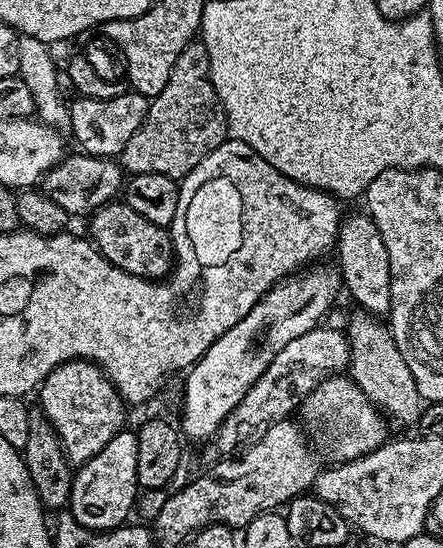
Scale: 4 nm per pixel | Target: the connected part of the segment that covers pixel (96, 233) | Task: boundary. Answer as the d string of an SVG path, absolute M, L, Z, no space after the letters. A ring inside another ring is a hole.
M124 201L105 203L88 220L92 242L109 263L144 279L164 280L173 270L175 252L168 230L135 213ZM93 234L93 235L92 235Z

